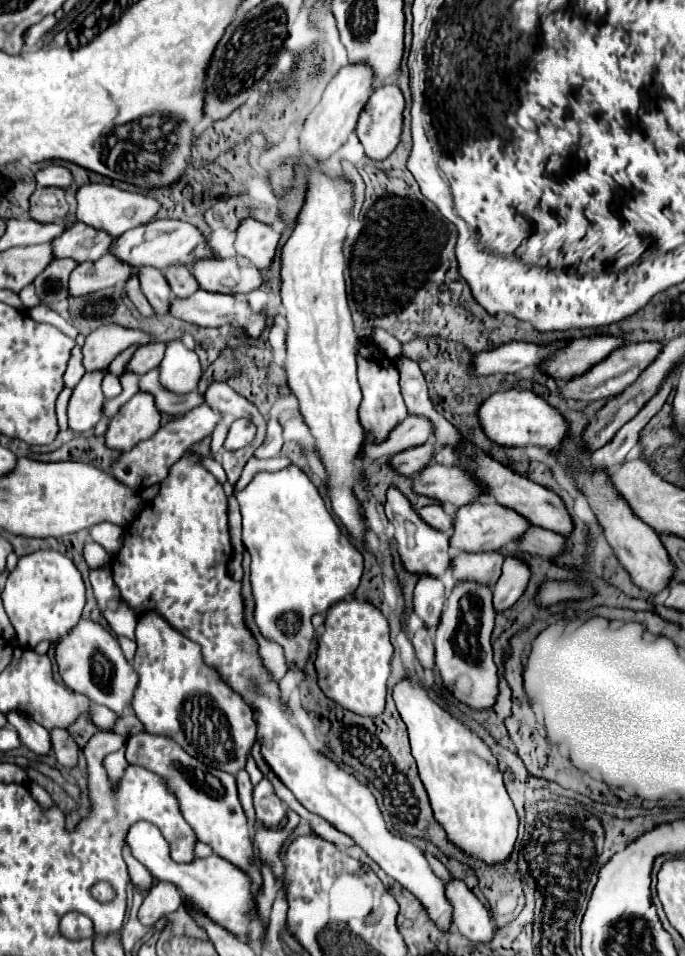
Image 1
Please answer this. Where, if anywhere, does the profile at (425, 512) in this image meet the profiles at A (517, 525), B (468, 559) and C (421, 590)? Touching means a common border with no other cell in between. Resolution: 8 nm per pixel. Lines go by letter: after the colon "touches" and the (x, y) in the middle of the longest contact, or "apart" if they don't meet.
A: touches (452, 526)
B: apart
C: apart

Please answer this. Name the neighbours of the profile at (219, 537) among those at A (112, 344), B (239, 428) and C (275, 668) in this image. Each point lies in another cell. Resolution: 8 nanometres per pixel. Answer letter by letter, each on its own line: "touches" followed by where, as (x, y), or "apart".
A: apart
B: apart
C: touches (264, 667)

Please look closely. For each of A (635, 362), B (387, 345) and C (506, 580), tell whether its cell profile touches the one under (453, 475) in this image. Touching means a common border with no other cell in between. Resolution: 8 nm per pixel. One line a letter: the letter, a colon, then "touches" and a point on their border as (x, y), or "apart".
A: apart
B: apart
C: apart

